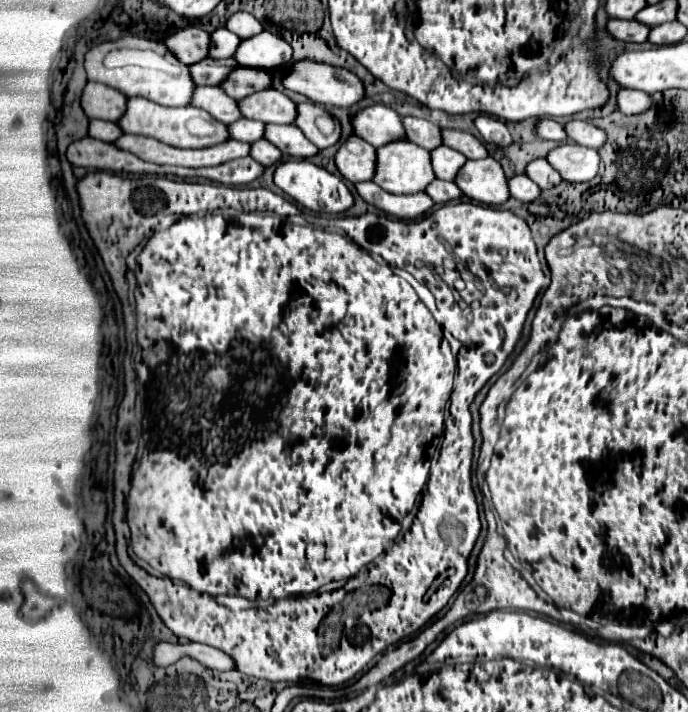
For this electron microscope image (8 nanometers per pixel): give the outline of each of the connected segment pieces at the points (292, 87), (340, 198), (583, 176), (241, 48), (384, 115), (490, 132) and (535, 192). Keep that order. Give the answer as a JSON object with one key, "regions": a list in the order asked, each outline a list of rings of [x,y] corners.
{"regions":[[[[310,59],[294,61],[286,69],[286,73],[282,77],[282,85],[288,91],[296,91],[296,93],[306,95],[314,103],[332,105],[332,107],[352,107],[354,103],[358,103],[364,97],[362,81],[354,73],[350,73],[346,69],[340,69],[340,67],[326,65],[326,63],[316,63],[316,61],[310,61]]],[[[302,159],[302,161],[286,161],[280,163],[274,171],[274,183],[286,193],[290,195],[296,203],[304,205],[306,209],[312,211],[320,211],[320,213],[342,213],[348,207],[352,207],[354,199],[352,193],[348,191],[348,187],[344,185],[344,181],[332,173],[328,173],[322,167],[316,167],[314,163]]],[[[562,143],[550,149],[546,159],[560,173],[560,177],[570,183],[594,179],[600,165],[600,157],[594,149],[580,147],[576,143]]],[[[262,31],[250,39],[240,41],[234,59],[240,67],[274,69],[278,65],[288,65],[292,61],[292,47],[282,37]]],[[[370,105],[360,109],[350,117],[352,129],[358,137],[368,141],[372,147],[386,145],[394,139],[404,139],[404,127],[400,125],[400,117],[386,105]]],[[[478,115],[474,119],[474,125],[480,131],[480,135],[484,137],[484,141],[488,141],[488,143],[494,143],[498,147],[512,143],[512,137],[510,137],[510,131],[506,129],[506,125],[492,119],[490,115]]],[[[514,175],[512,179],[508,179],[508,191],[514,199],[530,203],[540,195],[540,189],[534,181],[528,181],[528,177],[524,175]]]]}

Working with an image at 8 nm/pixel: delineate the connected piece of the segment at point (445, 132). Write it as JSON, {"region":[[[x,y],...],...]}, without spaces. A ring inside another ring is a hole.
{"region":[[[442,129],[440,131],[444,145],[460,151],[462,155],[466,155],[468,159],[484,159],[488,157],[488,151],[484,149],[484,145],[470,133],[466,131],[458,131],[458,129]]]}

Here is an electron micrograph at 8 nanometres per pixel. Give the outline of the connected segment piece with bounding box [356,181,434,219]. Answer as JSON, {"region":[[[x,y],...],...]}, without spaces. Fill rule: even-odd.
{"region":[[[372,181],[356,183],[356,191],[366,203],[372,203],[374,207],[378,207],[398,219],[416,219],[416,217],[424,215],[434,205],[426,193],[392,195],[392,193],[380,189]]]}

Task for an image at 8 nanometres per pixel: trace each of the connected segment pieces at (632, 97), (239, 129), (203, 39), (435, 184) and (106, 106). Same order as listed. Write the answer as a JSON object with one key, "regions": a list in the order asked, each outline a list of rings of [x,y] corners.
{"regions":[[[[620,89],[616,95],[616,105],[618,105],[618,111],[626,115],[636,115],[650,107],[650,95],[632,91],[632,89]]],[[[238,119],[228,127],[228,135],[230,139],[236,139],[236,141],[244,141],[244,143],[250,143],[250,141],[258,141],[264,137],[264,123],[260,121],[250,121],[250,119]]],[[[186,27],[186,29],[174,31],[172,35],[166,35],[160,41],[184,65],[194,65],[196,61],[202,61],[204,57],[208,57],[210,35],[200,27]]],[[[434,179],[426,189],[424,189],[434,203],[450,203],[454,199],[460,197],[460,189],[456,189],[456,185],[452,181],[442,181],[442,179]]],[[[86,83],[80,105],[90,119],[116,121],[126,109],[126,95],[102,83]]]]}

